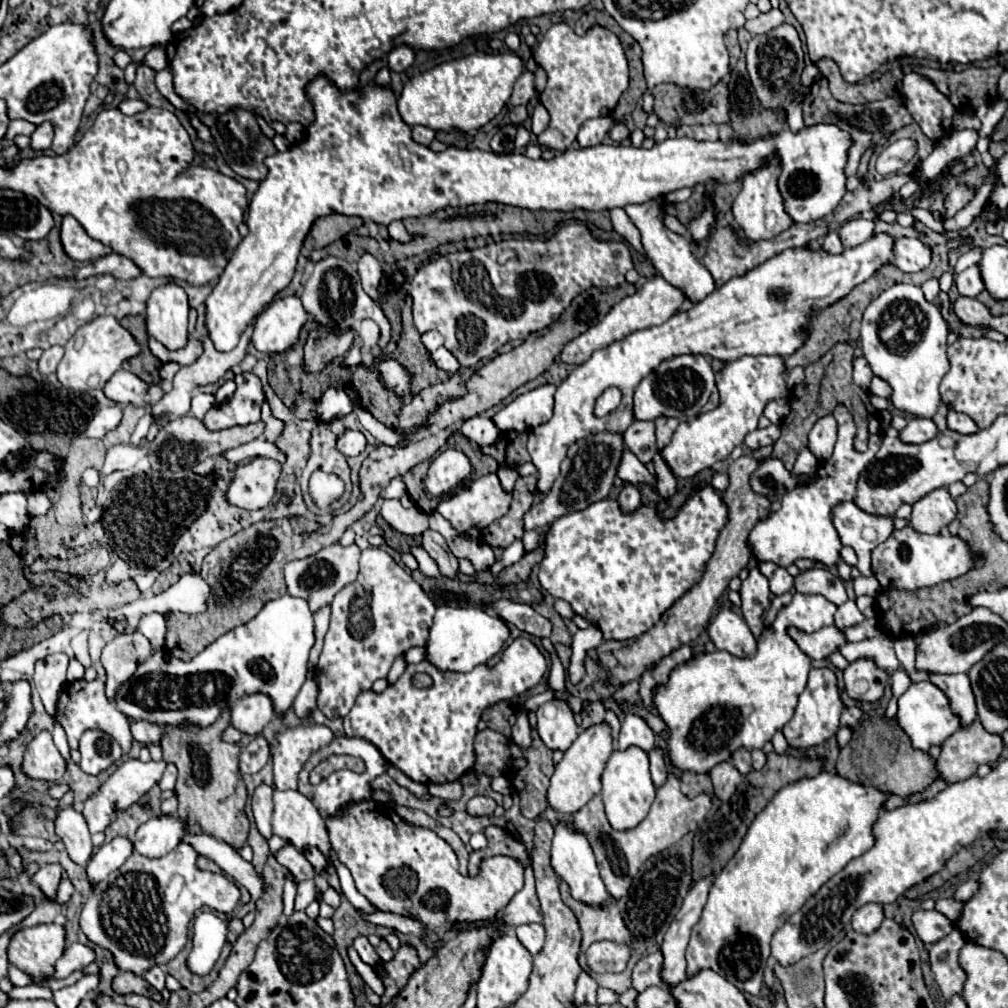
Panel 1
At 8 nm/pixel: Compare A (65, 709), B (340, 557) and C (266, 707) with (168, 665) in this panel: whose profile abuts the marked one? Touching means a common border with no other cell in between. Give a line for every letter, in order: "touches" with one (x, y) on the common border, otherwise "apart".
A: touches (119, 711)
B: touches (302, 599)
C: touches (262, 693)

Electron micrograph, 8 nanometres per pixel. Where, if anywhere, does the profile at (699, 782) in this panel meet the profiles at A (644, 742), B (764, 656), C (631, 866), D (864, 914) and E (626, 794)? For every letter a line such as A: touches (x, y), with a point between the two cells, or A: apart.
A: apart
B: touches (695, 771)
C: touches (680, 789)
D: apart
E: apart

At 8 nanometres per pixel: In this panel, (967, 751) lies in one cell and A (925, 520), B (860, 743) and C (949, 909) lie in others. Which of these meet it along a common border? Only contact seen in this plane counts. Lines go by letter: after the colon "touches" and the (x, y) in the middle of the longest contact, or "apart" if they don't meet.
A: apart
B: touches (937, 768)
C: apart

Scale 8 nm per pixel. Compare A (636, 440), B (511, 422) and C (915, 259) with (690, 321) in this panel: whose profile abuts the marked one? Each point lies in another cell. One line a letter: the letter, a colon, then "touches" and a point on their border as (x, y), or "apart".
A: touches (628, 426)
B: touches (551, 415)
C: touches (893, 250)

